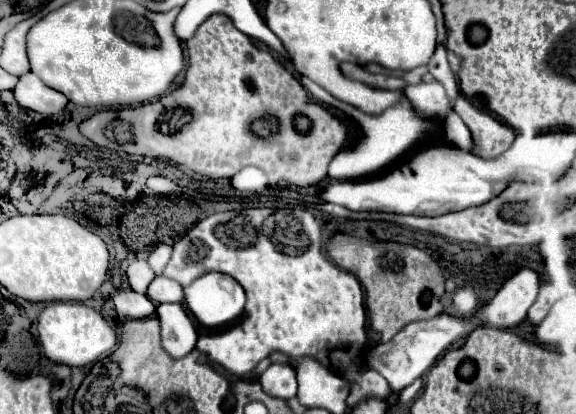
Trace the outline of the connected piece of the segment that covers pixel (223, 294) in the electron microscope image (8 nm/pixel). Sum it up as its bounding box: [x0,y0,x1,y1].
[184,272,244,328]

